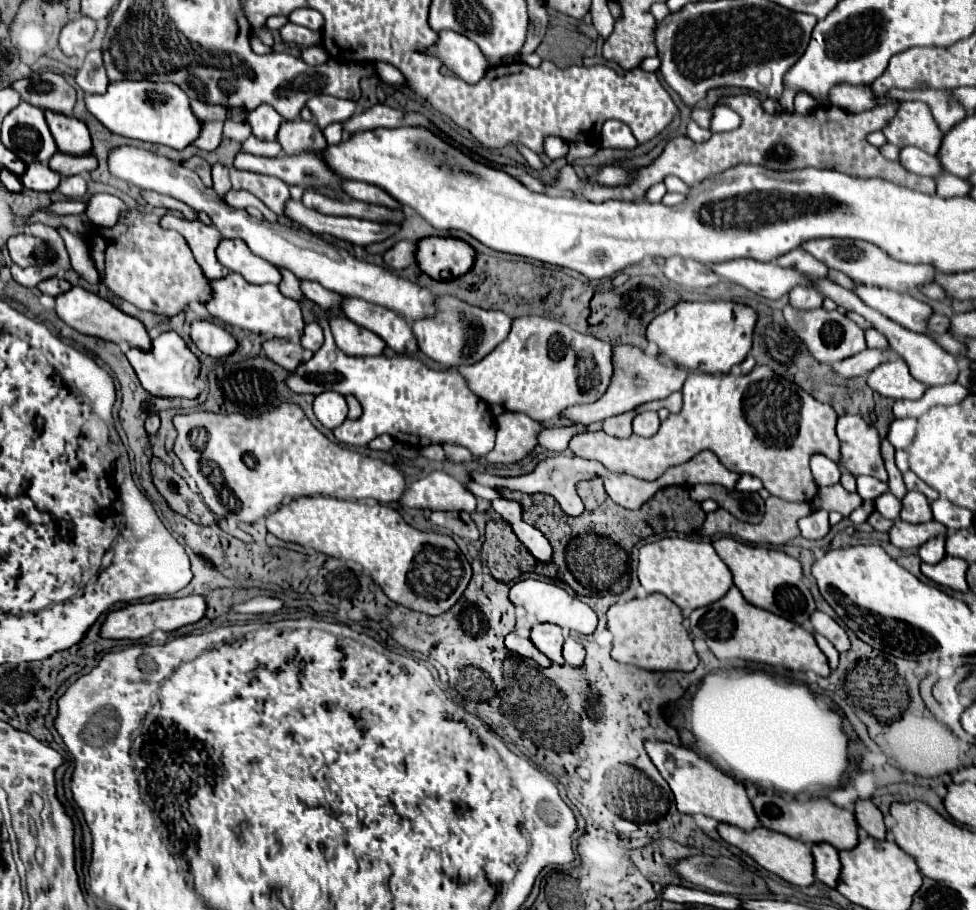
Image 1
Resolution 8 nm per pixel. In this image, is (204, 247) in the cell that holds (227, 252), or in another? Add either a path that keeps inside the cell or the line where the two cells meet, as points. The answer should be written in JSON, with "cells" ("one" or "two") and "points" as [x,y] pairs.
{"cells":"two","points":[[222,264],[217,259],[215,251],[216,248],[219,246],[219,243],[223,240],[223,238]]}

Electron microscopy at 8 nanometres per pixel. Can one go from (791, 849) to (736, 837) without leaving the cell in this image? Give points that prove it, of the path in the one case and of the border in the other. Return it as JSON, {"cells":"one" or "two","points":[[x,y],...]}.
{"cells":"one","points":[[762,841]]}

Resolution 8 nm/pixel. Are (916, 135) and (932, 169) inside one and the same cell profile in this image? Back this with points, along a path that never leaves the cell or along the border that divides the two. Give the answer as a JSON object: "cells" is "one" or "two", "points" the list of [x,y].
{"cells":"two","points":[[900,149],[905,148],[906,146],[915,146],[921,148],[924,152],[930,153],[931,155],[936,155]]}

